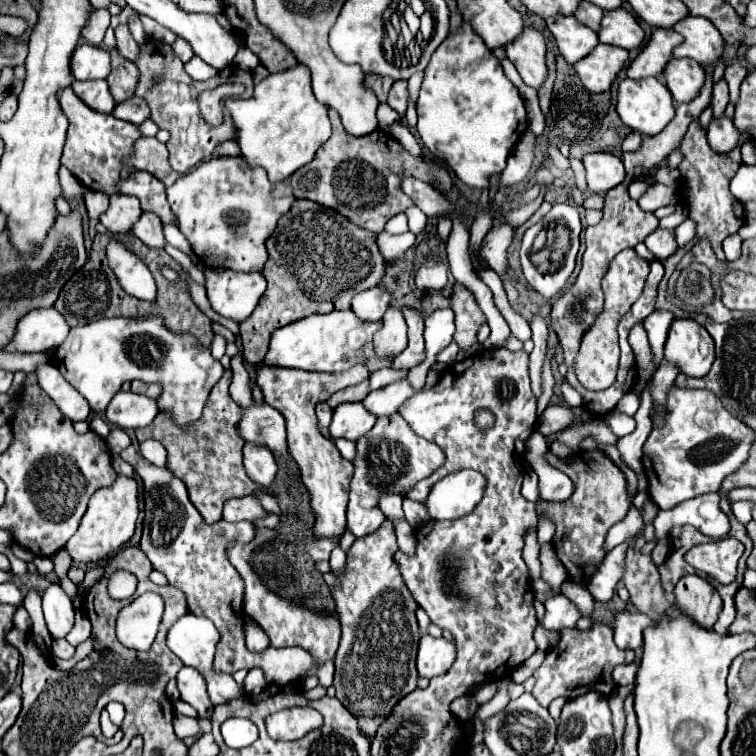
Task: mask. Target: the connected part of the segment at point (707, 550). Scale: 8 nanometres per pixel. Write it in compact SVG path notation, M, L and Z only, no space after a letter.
M723 537L693 547L687 551L685 561L715 581L729 585L737 577L737 563L741 555L743 543L733 537Z

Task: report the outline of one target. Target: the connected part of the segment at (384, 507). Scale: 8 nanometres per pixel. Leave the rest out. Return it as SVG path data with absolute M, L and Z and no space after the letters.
M385 495L383 499L381 499L381 503L379 503L379 507L381 507L381 511L391 519L391 521L401 521L401 519L405 519L403 517L403 509L401 509L401 501L403 501L403 497L401 495Z

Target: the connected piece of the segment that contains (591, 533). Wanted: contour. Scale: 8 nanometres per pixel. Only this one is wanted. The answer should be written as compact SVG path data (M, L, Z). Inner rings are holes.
M581 451L573 457L571 463L561 463L555 457L551 457L551 453L547 453L547 459L551 465L555 465L573 479L575 493L563 503L539 501L537 513L545 511L557 525L553 545L561 563L569 571L569 579L575 583L585 583L591 579L591 575L597 571L605 557L603 543L607 531L627 515L633 495L629 495L623 471L609 457L605 457L605 453Z

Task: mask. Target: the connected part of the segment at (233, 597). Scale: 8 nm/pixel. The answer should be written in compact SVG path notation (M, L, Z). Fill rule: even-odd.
M129 445L125 451L121 451L121 459L135 467L135 471L143 477L143 485L145 485L145 521L143 521L143 537L141 537L141 543L139 543L141 551L149 557L153 567L169 579L169 585L181 589L187 595L189 611L195 613L195 615L209 617L217 625L217 629L221 631L221 641L217 645L213 669L219 671L219 673L235 673L239 669L258 667L263 669L268 685L272 684L273 681L275 683L287 683L287 681L299 681L299 679L303 681L311 675L317 675L323 687L331 687L331 683L333 683L333 663L331 661L327 661L319 667L319 665L315 665L315 661L309 653L305 653L303 649L297 649L297 647L275 649L270 646L262 653L252 653L246 647L245 633L243 633L243 579L237 573L237 569L229 563L229 559L225 555L225 547L233 541L243 541L243 543L251 541L253 525L247 523L247 521L229 523L229 521L223 521L223 519L215 525L207 525L203 521L201 513L189 501L183 481L179 481L169 469L149 463L147 459L141 457L141 453L133 445Z

